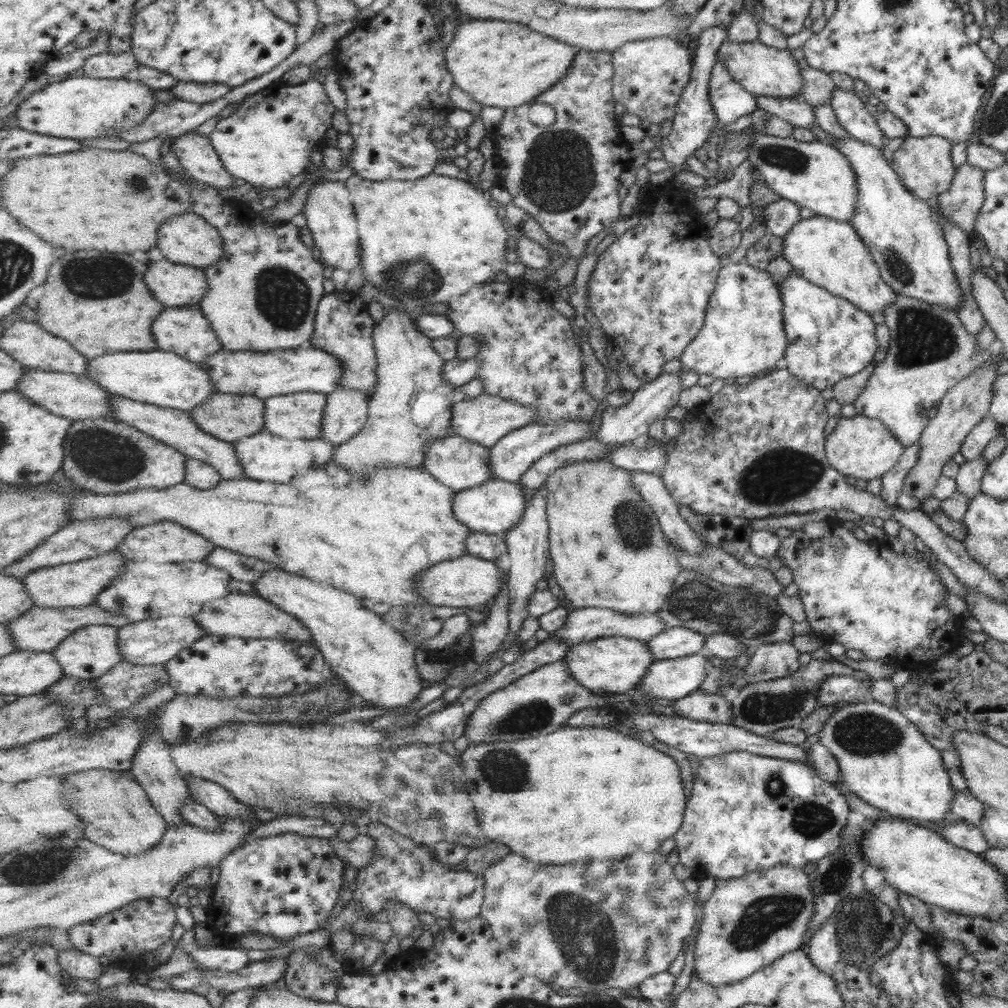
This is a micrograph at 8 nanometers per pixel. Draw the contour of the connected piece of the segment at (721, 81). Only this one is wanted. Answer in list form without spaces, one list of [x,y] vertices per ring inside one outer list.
[[[716,59],[715,65],[712,67],[711,79],[709,82],[709,103],[713,107],[713,113],[719,124],[733,123],[741,116],[751,114],[756,108],[755,96],[745,91],[737,82],[732,80],[732,75],[726,70],[721,59]]]

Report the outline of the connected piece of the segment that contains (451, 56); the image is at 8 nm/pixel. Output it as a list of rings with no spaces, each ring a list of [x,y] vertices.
[[[475,20],[467,22],[459,28],[457,38],[453,44],[447,46],[444,52],[446,67],[453,76],[455,84],[468,93],[482,106],[496,106],[497,108],[513,109],[516,106],[527,106],[540,94],[547,92],[557,82],[568,76],[572,70],[578,50],[575,46],[560,42],[559,39],[540,34],[531,30],[527,25],[519,22],[505,22],[505,20]]]

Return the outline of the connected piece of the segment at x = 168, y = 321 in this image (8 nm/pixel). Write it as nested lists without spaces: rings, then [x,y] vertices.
[[[201,305],[166,307],[153,322],[153,335],[157,339],[159,350],[183,355],[186,359],[200,364],[224,349]]]

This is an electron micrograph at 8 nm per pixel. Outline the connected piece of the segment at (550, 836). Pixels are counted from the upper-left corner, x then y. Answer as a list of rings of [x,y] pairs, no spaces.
[[[564,726],[562,729],[551,734],[539,735],[533,738],[511,742],[473,743],[469,744],[461,754],[460,763],[461,770],[463,770],[466,776],[463,783],[465,790],[469,791],[471,799],[475,802],[477,812],[483,812],[483,816],[481,816],[483,822],[481,822],[481,825],[483,825],[483,831],[487,833],[487,837],[489,837],[489,842],[503,842],[503,844],[511,846],[513,853],[525,855],[525,857],[535,861],[567,864],[575,862],[575,860],[583,860],[583,858],[623,859],[628,858],[637,851],[652,853],[659,851],[665,840],[674,838],[675,834],[679,833],[681,825],[684,824],[684,814],[688,804],[687,790],[685,790],[685,784],[683,784],[681,766],[677,764],[677,760],[673,756],[657,750],[655,746],[651,746],[648,738],[641,736],[633,738],[633,736],[623,734],[619,730],[609,730],[609,728],[597,726]]]

